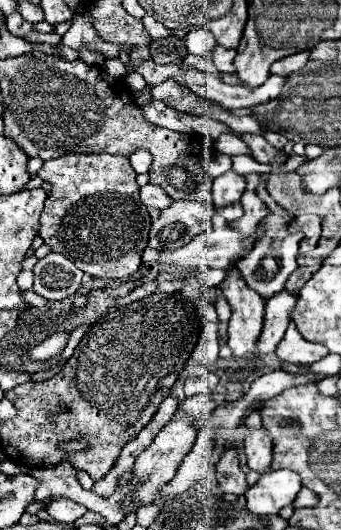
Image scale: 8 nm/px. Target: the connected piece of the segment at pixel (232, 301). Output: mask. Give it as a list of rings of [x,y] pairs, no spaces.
[[[237,267],[231,269],[231,273],[217,285],[217,289],[223,291],[231,307],[227,345],[233,349],[233,355],[249,359],[255,355],[255,343],[263,325],[265,301],[259,299],[259,295],[255,295],[247,283],[243,283]]]

